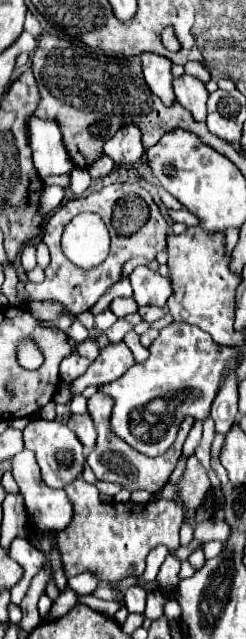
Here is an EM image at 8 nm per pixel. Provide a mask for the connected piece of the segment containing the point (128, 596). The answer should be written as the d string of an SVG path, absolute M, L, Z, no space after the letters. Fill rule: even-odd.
M131 586L127 588L125 592L125 608L129 612L137 612L137 614L143 614L145 610L145 598L147 598L147 592L139 586Z

